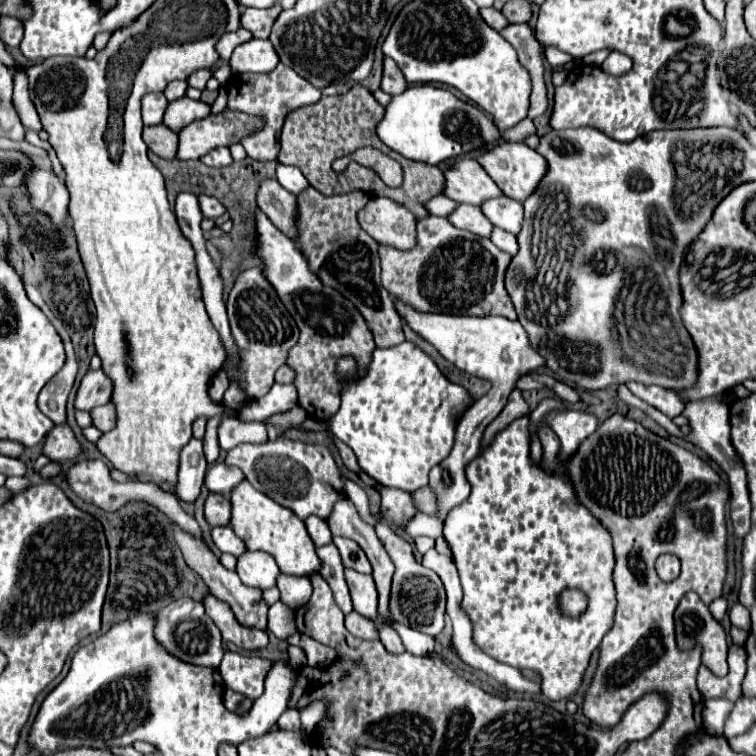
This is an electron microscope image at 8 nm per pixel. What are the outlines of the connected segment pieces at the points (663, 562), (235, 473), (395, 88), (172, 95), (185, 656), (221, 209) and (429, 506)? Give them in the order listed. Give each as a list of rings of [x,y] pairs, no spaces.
[[[660,555],[656,561],[656,573],[662,580],[662,576],[678,576],[680,574],[681,564],[674,555]]]
[[[216,463],[206,471],[204,485],[212,493],[230,495],[232,487],[236,487],[236,483],[240,483],[242,479],[244,479],[244,475],[238,467],[230,467],[226,463]]]
[[[384,57],[384,61],[382,61],[382,85],[380,85],[380,89],[384,91],[384,93],[388,93],[388,95],[396,95],[396,93],[400,93],[400,91],[406,91],[406,79],[404,79],[404,75],[402,75],[402,71],[396,67],[396,63],[392,63],[392,59],[388,59],[388,57]]]
[[[174,80],[164,89],[164,95],[166,95],[168,101],[176,101],[178,97],[184,97],[184,91],[186,91],[187,87],[186,81]]]
[[[176,599],[176,603],[154,613],[154,619],[156,619],[154,635],[156,635],[156,641],[162,645],[162,649],[166,649],[170,655],[178,657],[184,663],[218,669],[224,655],[222,635],[220,635],[220,629],[214,625],[214,621],[206,615],[202,603],[196,603],[190,599]]]
[[[200,195],[200,197],[198,197],[198,203],[200,203],[200,211],[202,211],[202,215],[208,217],[208,219],[218,219],[220,215],[226,213],[226,207],[224,207],[216,197]]]
[[[430,485],[412,493],[412,499],[416,499],[416,503],[420,503],[420,507],[424,507],[424,513],[428,513],[428,515],[438,513],[438,499],[436,499],[436,493],[432,491]]]

